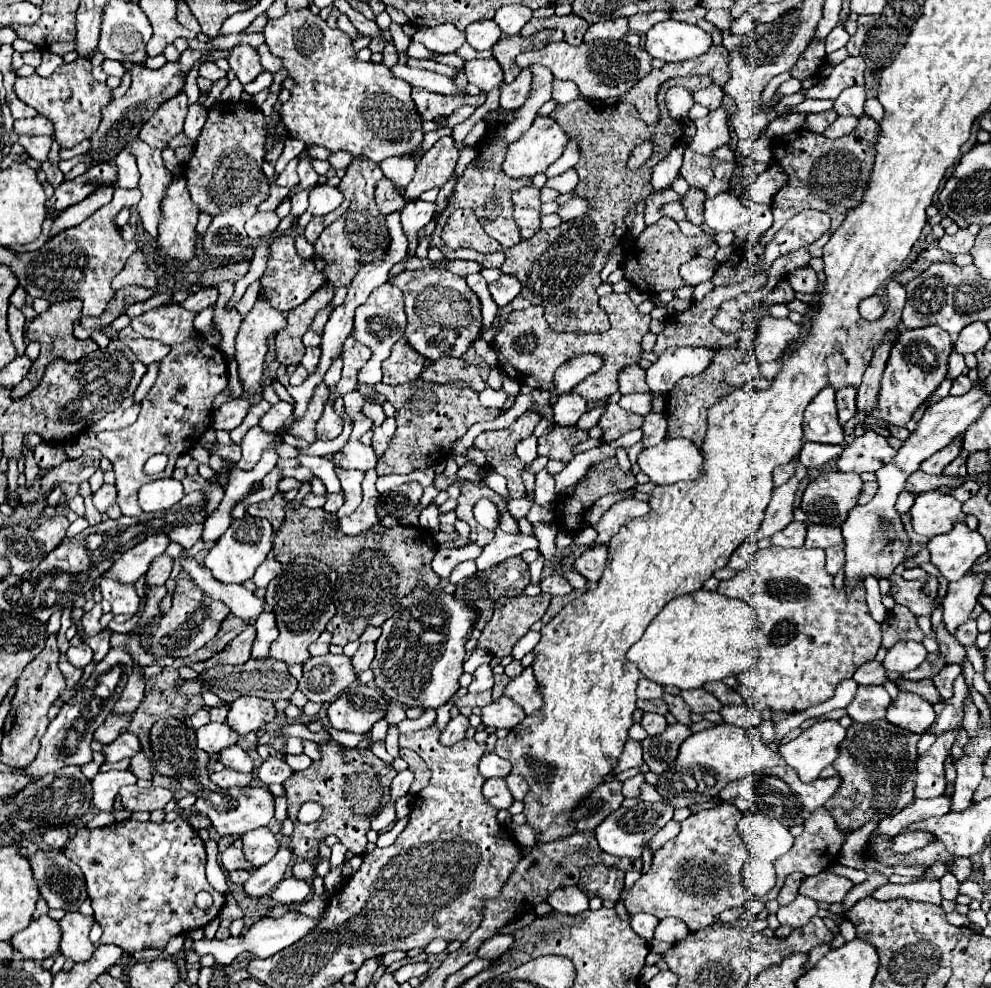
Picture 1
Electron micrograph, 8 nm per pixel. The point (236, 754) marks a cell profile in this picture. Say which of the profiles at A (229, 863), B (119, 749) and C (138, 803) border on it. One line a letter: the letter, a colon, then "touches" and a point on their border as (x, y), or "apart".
A: apart
B: apart
C: apart

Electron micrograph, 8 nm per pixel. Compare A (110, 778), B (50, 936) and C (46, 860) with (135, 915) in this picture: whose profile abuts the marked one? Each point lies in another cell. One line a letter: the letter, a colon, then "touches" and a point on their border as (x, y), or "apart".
A: touches (123, 820)
B: apart
C: touches (78, 868)

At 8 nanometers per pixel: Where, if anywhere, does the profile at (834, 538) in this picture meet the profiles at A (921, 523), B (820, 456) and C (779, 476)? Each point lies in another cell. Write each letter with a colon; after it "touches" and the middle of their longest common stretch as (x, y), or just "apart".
A: apart
B: apart
C: apart

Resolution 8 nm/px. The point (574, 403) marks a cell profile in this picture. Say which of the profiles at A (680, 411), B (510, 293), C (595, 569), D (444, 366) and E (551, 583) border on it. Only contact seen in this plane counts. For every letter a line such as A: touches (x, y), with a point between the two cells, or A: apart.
A: apart
B: apart
C: apart
D: apart
E: apart

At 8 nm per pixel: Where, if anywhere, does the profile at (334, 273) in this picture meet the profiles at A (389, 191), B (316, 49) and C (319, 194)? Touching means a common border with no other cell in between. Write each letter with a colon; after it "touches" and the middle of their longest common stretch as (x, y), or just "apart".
A: touches (375, 200)
B: touches (371, 160)
C: touches (341, 192)

